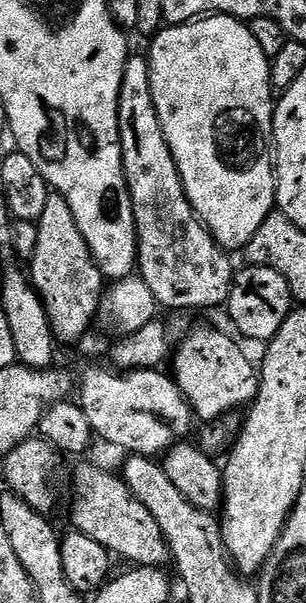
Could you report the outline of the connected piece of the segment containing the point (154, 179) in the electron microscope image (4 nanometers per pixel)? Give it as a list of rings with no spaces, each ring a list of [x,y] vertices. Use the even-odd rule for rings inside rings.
[[[130,54],[125,63],[123,85],[119,89],[119,133],[125,180],[135,213],[139,278],[147,281],[147,289],[155,293],[158,305],[170,307],[173,313],[228,304],[235,266],[229,260],[230,252],[214,241],[213,234],[189,204],[155,109],[149,60],[144,54]]]

